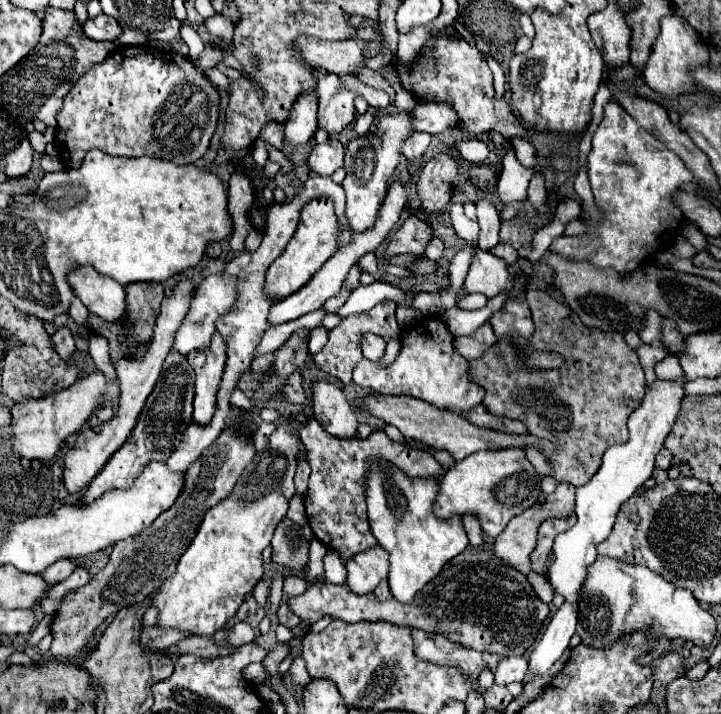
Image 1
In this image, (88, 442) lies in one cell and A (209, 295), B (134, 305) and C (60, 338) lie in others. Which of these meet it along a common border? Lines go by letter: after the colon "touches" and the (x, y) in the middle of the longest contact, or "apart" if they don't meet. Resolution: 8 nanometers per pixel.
A: touches (172, 337)
B: touches (153, 329)
C: apart

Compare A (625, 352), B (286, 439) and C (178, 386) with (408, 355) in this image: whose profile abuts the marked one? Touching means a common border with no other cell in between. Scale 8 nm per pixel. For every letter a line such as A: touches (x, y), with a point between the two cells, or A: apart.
A: touches (474, 381)
B: apart
C: apart

